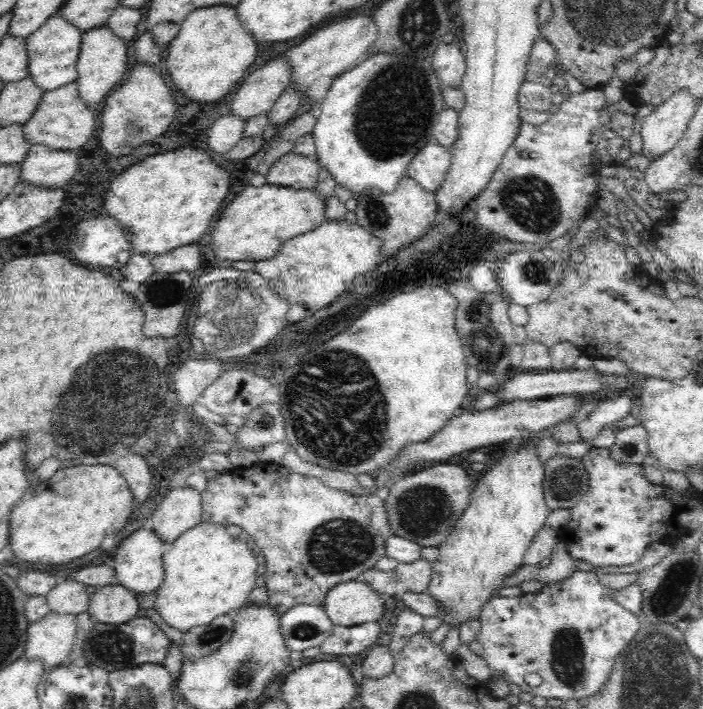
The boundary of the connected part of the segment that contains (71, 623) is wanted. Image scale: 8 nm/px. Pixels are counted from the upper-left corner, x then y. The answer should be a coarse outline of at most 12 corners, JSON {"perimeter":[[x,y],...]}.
{"perimeter":[[76,615],[29,623],[24,656],[62,665],[77,640]]}

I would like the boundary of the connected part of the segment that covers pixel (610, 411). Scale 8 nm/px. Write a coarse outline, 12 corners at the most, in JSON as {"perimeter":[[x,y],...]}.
{"perimeter":[[627,393],[599,401],[576,426],[592,440],[608,424],[630,415],[634,397]]}

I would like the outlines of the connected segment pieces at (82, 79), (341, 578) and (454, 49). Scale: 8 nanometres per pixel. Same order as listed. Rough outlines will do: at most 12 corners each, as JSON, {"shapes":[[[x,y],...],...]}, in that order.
{"shapes":[[[108,24],[83,33],[80,99],[103,102],[128,70],[128,46]],[[259,462],[209,479],[284,614],[386,557],[384,501]],[[440,44],[434,70],[458,88],[467,65],[463,46]]]}

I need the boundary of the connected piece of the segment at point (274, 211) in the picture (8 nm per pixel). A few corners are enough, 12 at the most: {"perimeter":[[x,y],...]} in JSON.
{"perimeter":[[248,186],[221,213],[222,260],[268,260],[327,220],[316,189]]}

